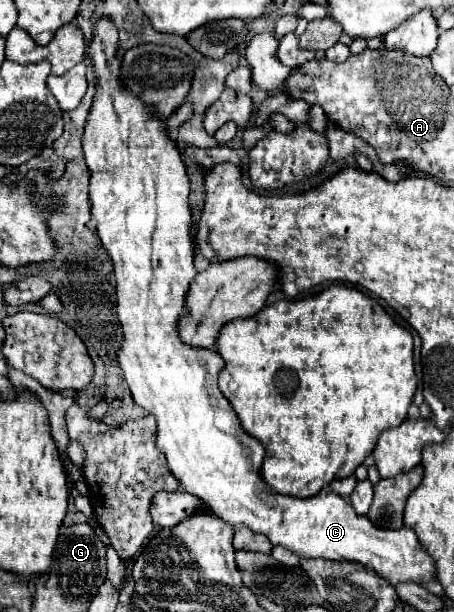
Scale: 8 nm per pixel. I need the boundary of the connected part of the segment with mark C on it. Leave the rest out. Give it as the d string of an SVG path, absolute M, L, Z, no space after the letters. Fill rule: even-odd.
M109 22L97 26L97 34L89 46L89 56L95 66L97 94L85 124L83 150L85 160L91 170L89 194L93 198L93 218L97 222L97 236L105 246L115 272L117 290L117 316L123 328L123 342L117 350L117 362L125 374L133 400L149 414L157 418L157 448L165 454L167 464L175 478L181 482L183 490L199 496L211 510L221 514L231 526L245 524L253 532L265 534L271 544L289 548L291 552L305 558L349 558L363 566L369 566L381 574L387 582L415 582L425 584L435 580L435 562L421 550L417 536L409 528L401 530L381 530L353 510L351 502L333 494L331 490L321 490L311 498L283 496L271 490L261 478L261 464L265 458L265 446L249 436L229 400L217 388L217 376L225 368L223 358L209 348L187 346L179 338L177 324L181 318L189 316L185 296L197 270L193 266L193 242L189 234L191 210L189 210L189 178L181 152L165 132L165 122L153 114L151 106L139 102L129 92L117 88L117 30ZM101 82L111 82L113 88L103 88Z

